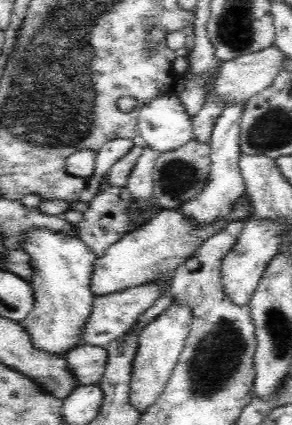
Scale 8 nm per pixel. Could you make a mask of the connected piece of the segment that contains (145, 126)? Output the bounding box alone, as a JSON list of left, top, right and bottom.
[138,95,195,156]

